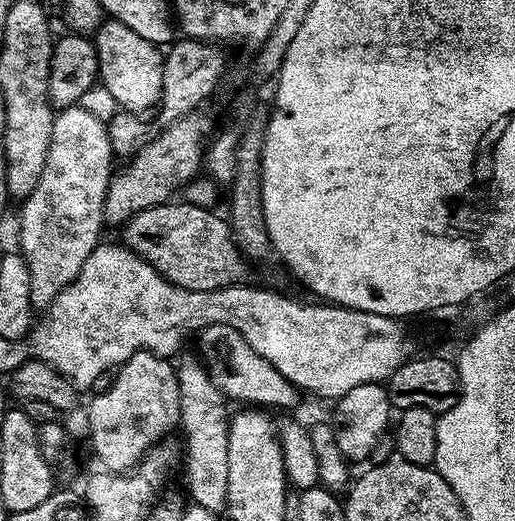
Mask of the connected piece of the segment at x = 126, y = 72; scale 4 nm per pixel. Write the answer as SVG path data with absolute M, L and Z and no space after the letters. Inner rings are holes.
M107 17L95 28L93 42L99 50L99 79L101 87L108 91L122 110L127 113L143 113L156 106L163 97L164 52L154 43L147 43L129 25Z

